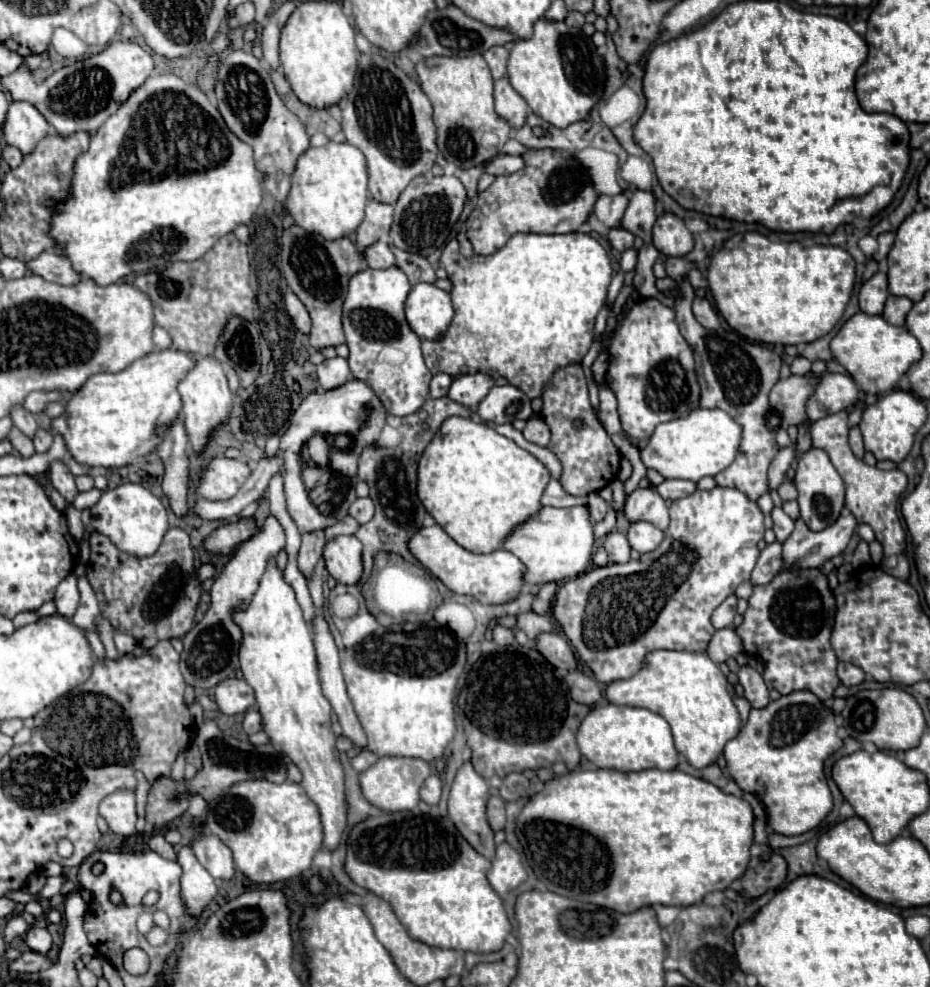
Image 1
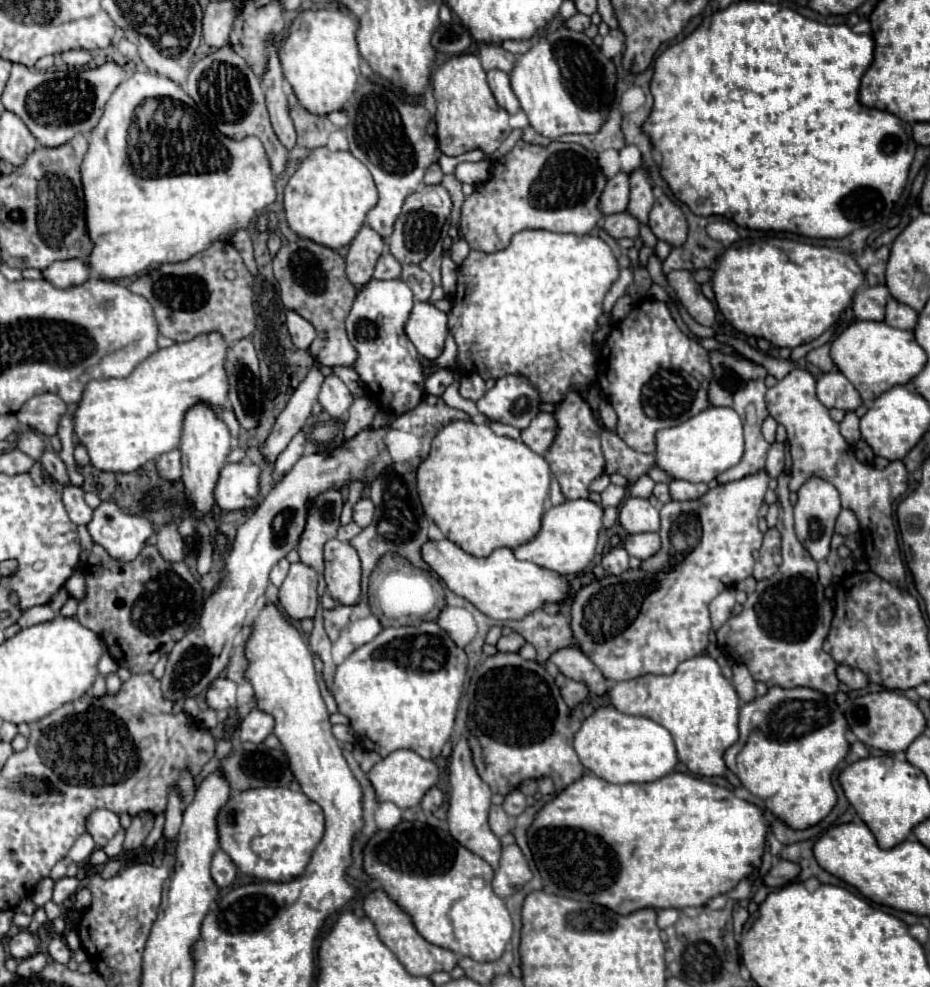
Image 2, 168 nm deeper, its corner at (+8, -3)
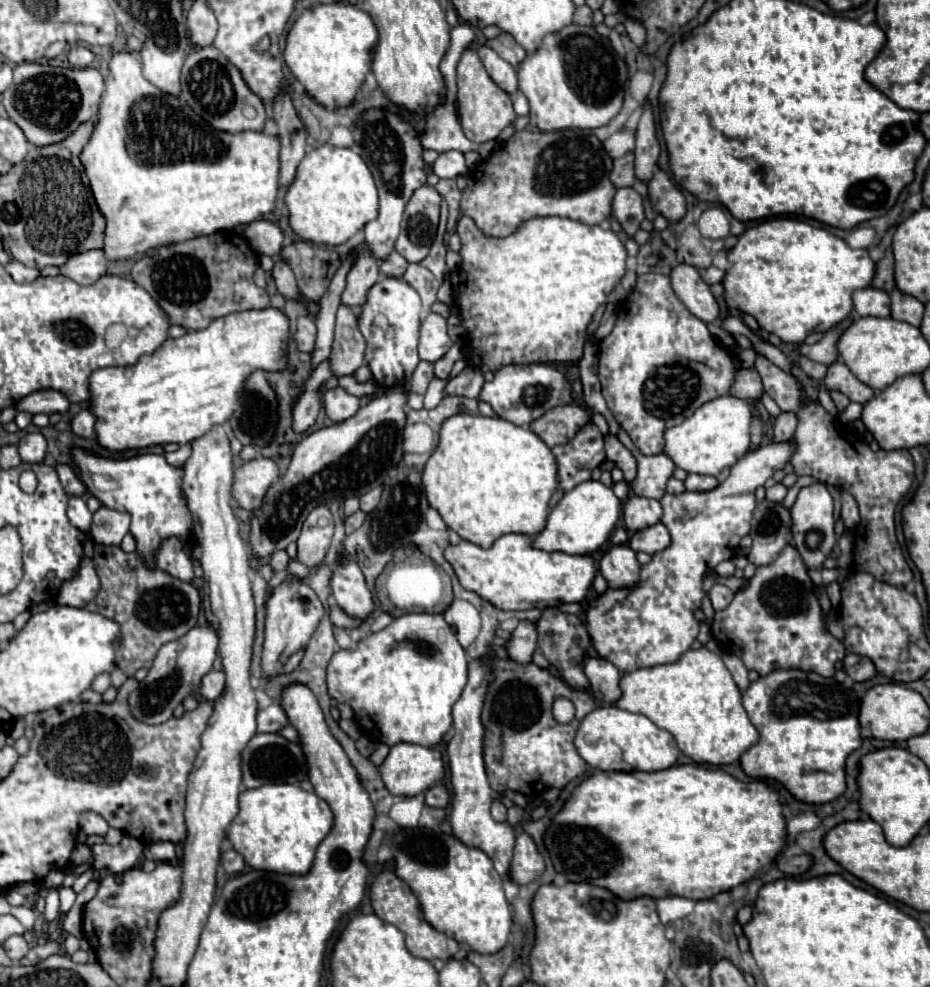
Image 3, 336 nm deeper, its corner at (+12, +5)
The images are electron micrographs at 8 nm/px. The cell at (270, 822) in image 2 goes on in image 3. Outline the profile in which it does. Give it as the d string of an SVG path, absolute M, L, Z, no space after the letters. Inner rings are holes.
M270 784L240 794L240 812L228 828L228 840L234 846L234 850L238 850L244 856L246 864L256 870L270 870L280 874L306 874L312 868L318 844L332 830L332 822L334 816L330 806L313 791L302 790L294 784Z

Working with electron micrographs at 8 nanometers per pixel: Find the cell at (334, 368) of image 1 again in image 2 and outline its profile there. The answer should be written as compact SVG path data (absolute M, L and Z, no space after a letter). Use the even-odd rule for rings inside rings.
M330 374L322 382L322 388L320 388L320 394L318 394L318 402L322 404L322 408L332 418L340 420L340 418L346 416L346 412L348 412L348 408L352 404L352 394L350 394L346 384L338 376Z

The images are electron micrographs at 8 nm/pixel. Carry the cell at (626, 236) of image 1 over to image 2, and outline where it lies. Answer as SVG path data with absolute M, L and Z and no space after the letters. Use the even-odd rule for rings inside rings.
M626 212L614 214L614 216L606 216L604 232L608 236L612 236L614 240L620 240L620 238L638 238L638 230L640 230L638 220L632 218L630 214L626 214Z

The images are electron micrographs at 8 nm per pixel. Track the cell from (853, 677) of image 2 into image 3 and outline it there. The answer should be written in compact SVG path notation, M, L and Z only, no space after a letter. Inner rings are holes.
M846 654L846 658L844 658L844 670L856 682L870 680L876 674L876 668L874 668L872 660L864 658L864 656L858 656L858 654Z

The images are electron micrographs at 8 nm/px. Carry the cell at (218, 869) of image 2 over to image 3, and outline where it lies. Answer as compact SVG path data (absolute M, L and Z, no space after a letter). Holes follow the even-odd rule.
M228 848L224 854L222 854L222 868L228 872L228 874L238 874L244 870L244 858L242 854L238 854L234 848Z

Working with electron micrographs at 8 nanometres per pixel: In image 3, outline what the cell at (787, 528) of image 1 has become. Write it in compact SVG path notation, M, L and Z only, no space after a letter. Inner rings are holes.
M778 482L778 484L774 484L772 488L766 490L766 500L770 500L770 502L782 502L784 496L786 496L786 492L788 492L788 488Z

